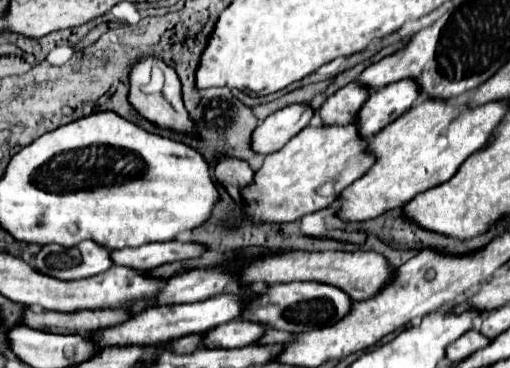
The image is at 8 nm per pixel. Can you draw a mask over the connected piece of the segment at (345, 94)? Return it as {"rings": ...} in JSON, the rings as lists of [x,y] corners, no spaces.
{"rings":[[[355,81],[347,87],[339,89],[335,95],[327,97],[327,101],[321,105],[319,115],[323,125],[349,125],[353,117],[357,115],[357,109],[365,103],[369,97],[369,89],[357,85]]]}

